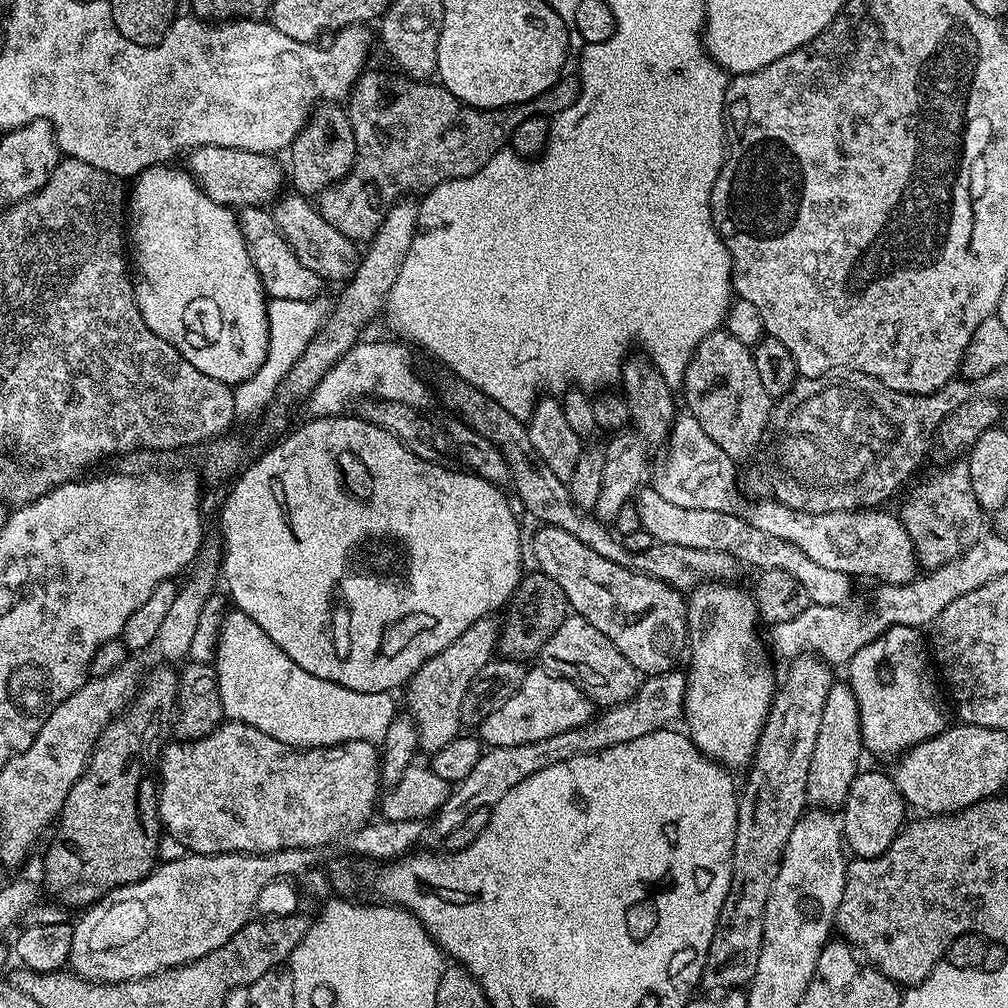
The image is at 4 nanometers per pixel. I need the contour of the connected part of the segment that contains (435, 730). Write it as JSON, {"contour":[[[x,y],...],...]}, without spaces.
{"contour":[[[483,616],[478,622],[474,622],[446,650],[438,650],[426,662],[422,662],[420,669],[415,672],[406,685],[408,692],[408,708],[410,719],[416,725],[419,747],[428,754],[440,750],[452,739],[461,735],[460,707],[462,698],[469,688],[470,682],[474,682],[474,674],[482,670],[493,660],[500,642],[500,624],[492,616]]]}

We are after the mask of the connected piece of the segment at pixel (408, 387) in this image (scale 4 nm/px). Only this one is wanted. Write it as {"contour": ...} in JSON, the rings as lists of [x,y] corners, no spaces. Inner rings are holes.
{"contour":[[[399,339],[366,340],[357,342],[314,386],[306,401],[306,407],[312,411],[313,417],[345,415],[351,409],[348,407],[363,396],[370,396],[366,398],[375,398],[377,401],[405,403],[419,410],[426,409],[432,398],[434,400],[433,389],[431,392],[427,382],[412,369],[407,343]]]}

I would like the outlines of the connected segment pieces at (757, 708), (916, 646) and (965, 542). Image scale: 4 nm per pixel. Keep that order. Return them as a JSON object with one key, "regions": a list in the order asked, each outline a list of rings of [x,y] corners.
{"regions":[[[[709,582],[702,584],[698,588],[692,589],[687,597],[688,605],[688,631],[686,633],[686,644],[692,647],[692,673],[687,673],[686,679],[688,685],[684,691],[684,711],[683,719],[688,719],[688,728],[686,727],[687,735],[692,737],[697,748],[708,757],[709,760],[715,760],[716,763],[724,765],[729,770],[743,769],[745,766],[752,763],[752,756],[756,752],[756,747],[760,741],[760,731],[764,728],[764,723],[768,717],[768,711],[772,708],[772,698],[776,694],[778,687],[777,677],[772,677],[770,669],[762,664],[755,664],[752,661],[752,647],[756,644],[756,624],[758,625],[758,613],[756,610],[756,602],[751,591],[743,592],[740,588],[731,588],[731,583],[728,582]]],[[[887,628],[870,646],[862,646],[846,665],[846,683],[858,698],[864,748],[876,756],[899,757],[949,727],[940,697],[941,685],[930,667],[925,637],[923,640],[920,636],[923,635],[919,628]]],[[[956,462],[949,472],[936,472],[924,480],[908,496],[904,509],[898,512],[904,522],[906,534],[910,534],[916,551],[916,563],[921,569],[941,568],[946,562],[958,558],[974,542],[985,535],[986,513],[974,498],[974,486],[970,482],[967,463]]]]}

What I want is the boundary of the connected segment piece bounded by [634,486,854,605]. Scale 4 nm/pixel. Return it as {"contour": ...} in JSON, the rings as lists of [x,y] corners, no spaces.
{"contour":[[[654,486],[641,487],[634,498],[641,527],[651,534],[657,543],[690,546],[691,549],[727,552],[741,565],[748,564],[756,570],[782,569],[790,574],[807,592],[809,603],[816,605],[840,605],[851,599],[853,579],[841,571],[827,569],[814,562],[793,543],[771,537],[763,530],[744,520],[739,513],[714,510],[687,509],[677,506],[658,494]]]}

